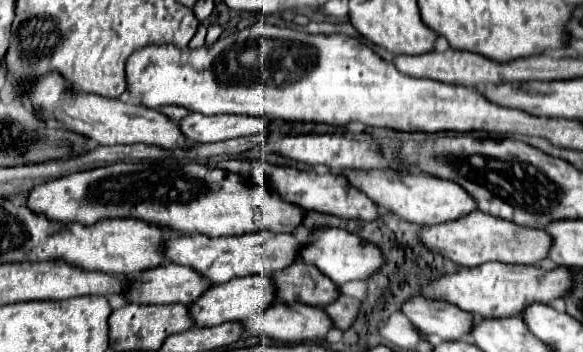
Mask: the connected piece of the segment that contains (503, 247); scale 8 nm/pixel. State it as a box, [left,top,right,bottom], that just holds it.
[420,212,552,266]

